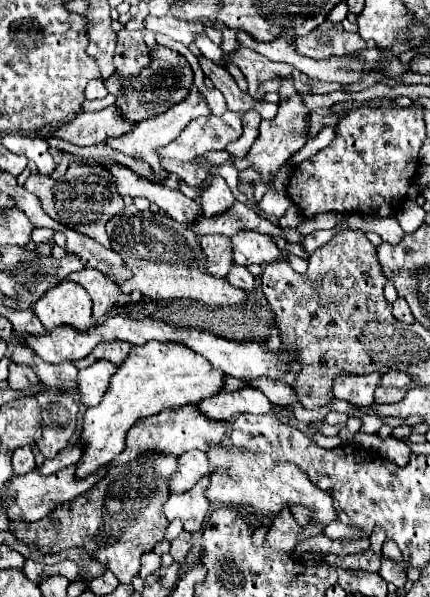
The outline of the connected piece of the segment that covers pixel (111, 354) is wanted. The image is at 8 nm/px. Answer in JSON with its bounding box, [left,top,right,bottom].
[76,342,130,370]

